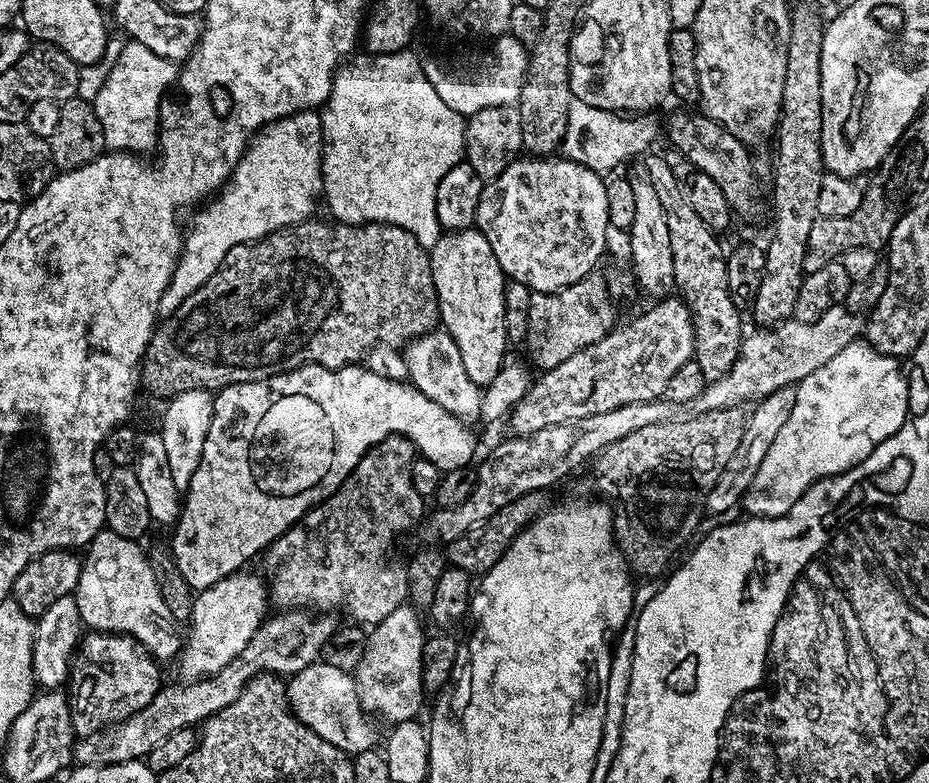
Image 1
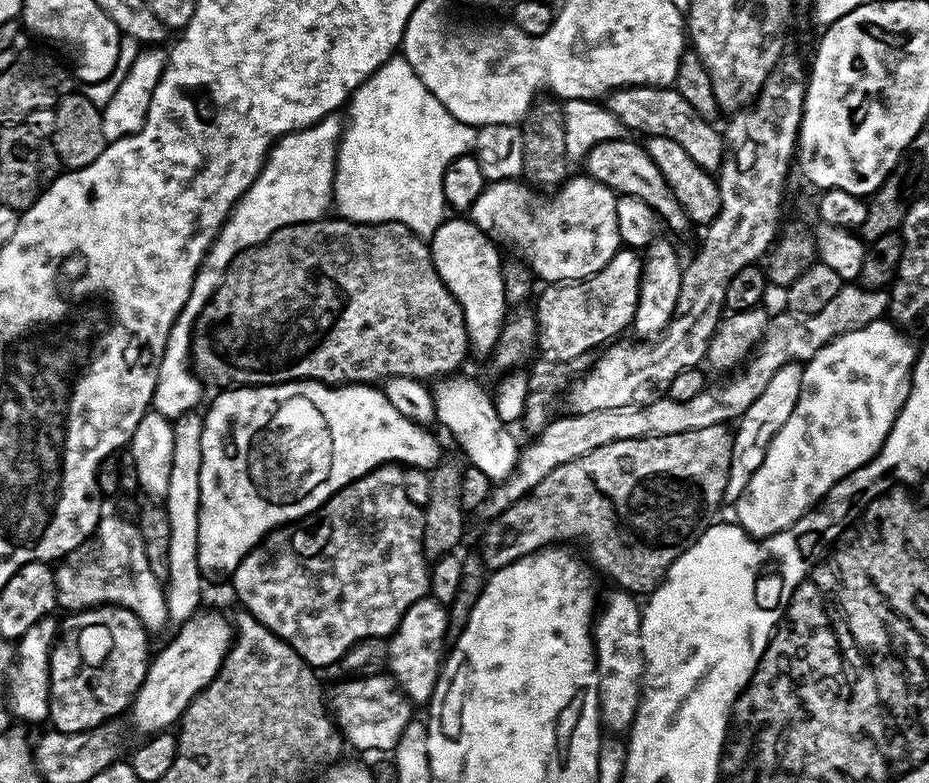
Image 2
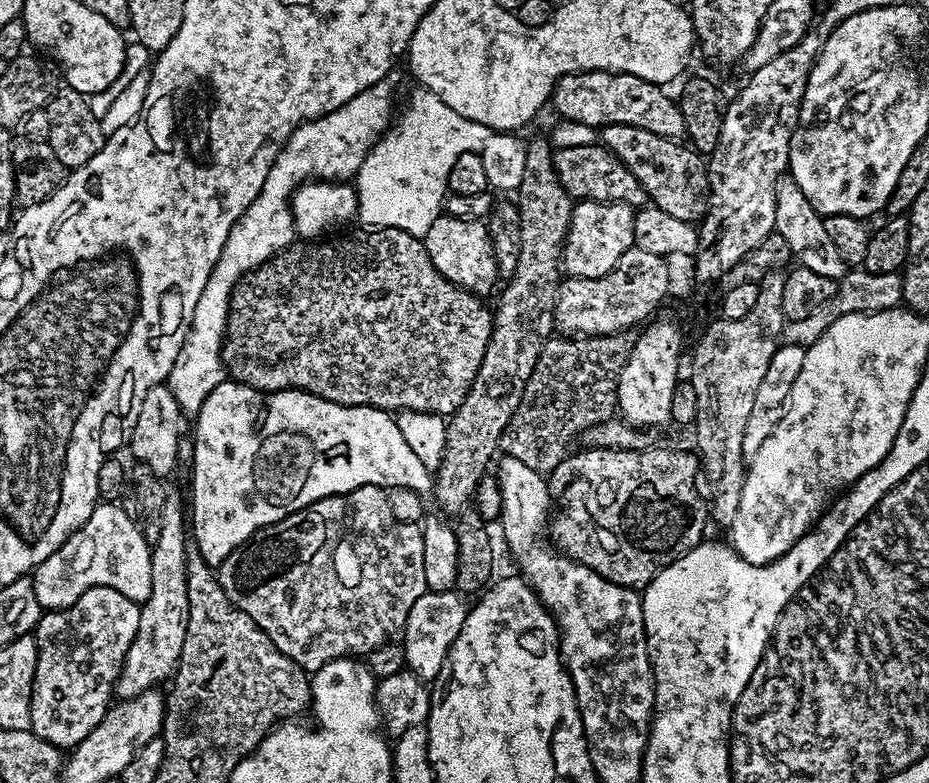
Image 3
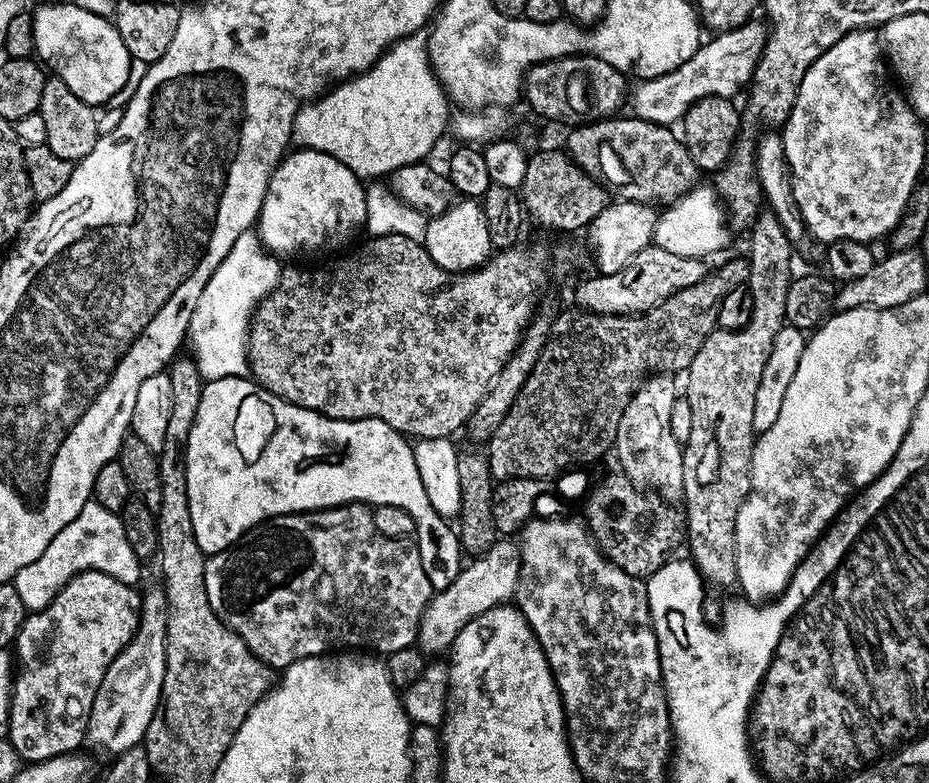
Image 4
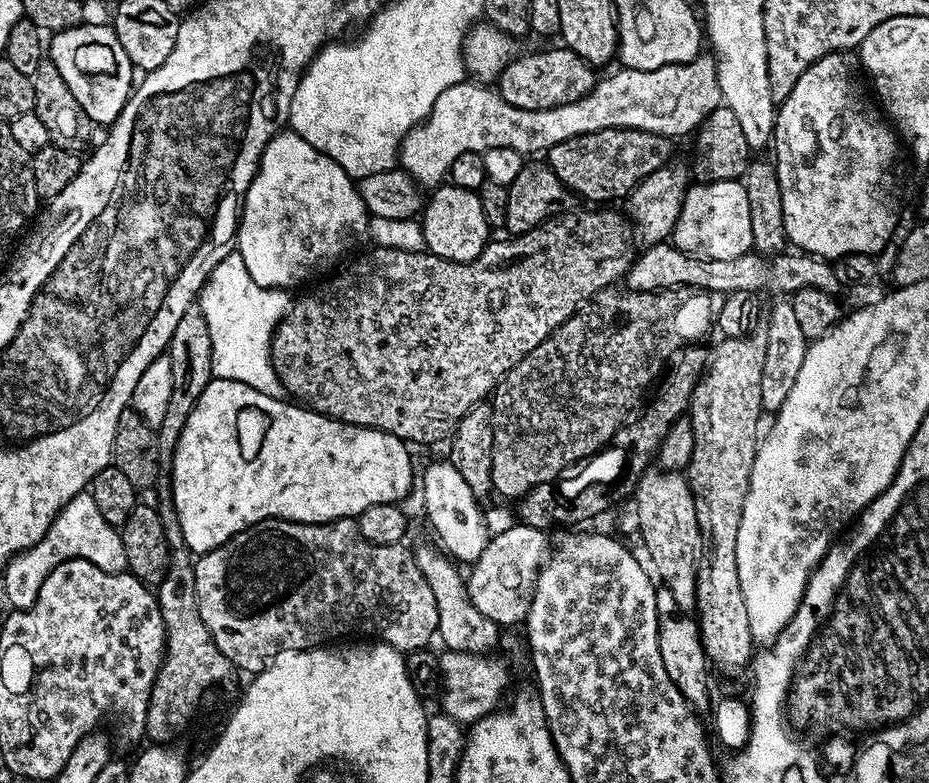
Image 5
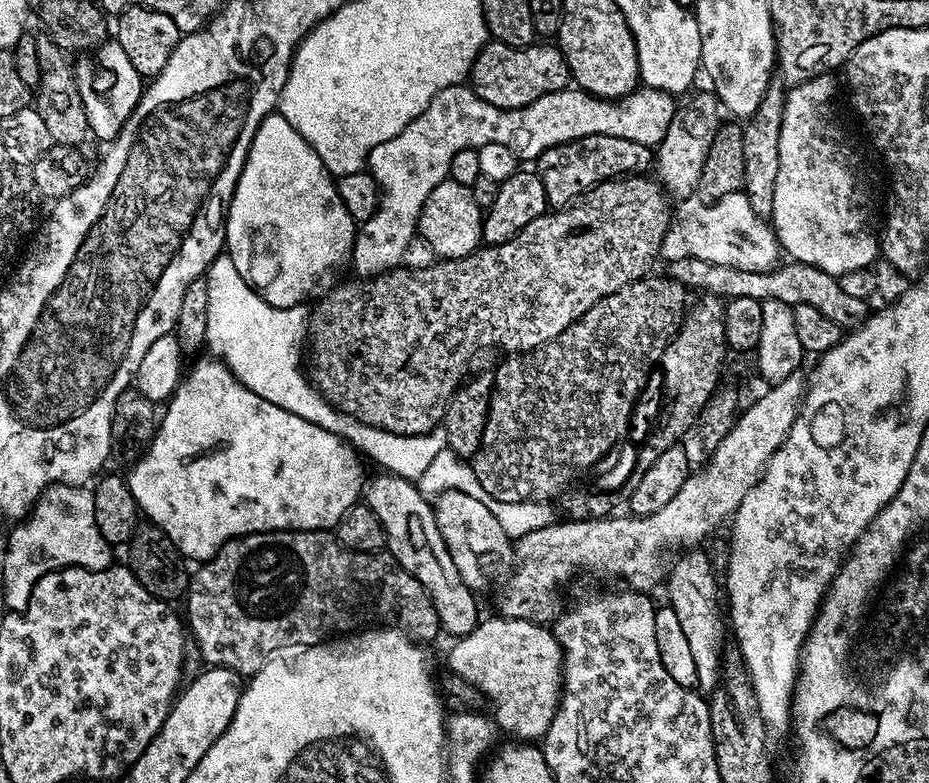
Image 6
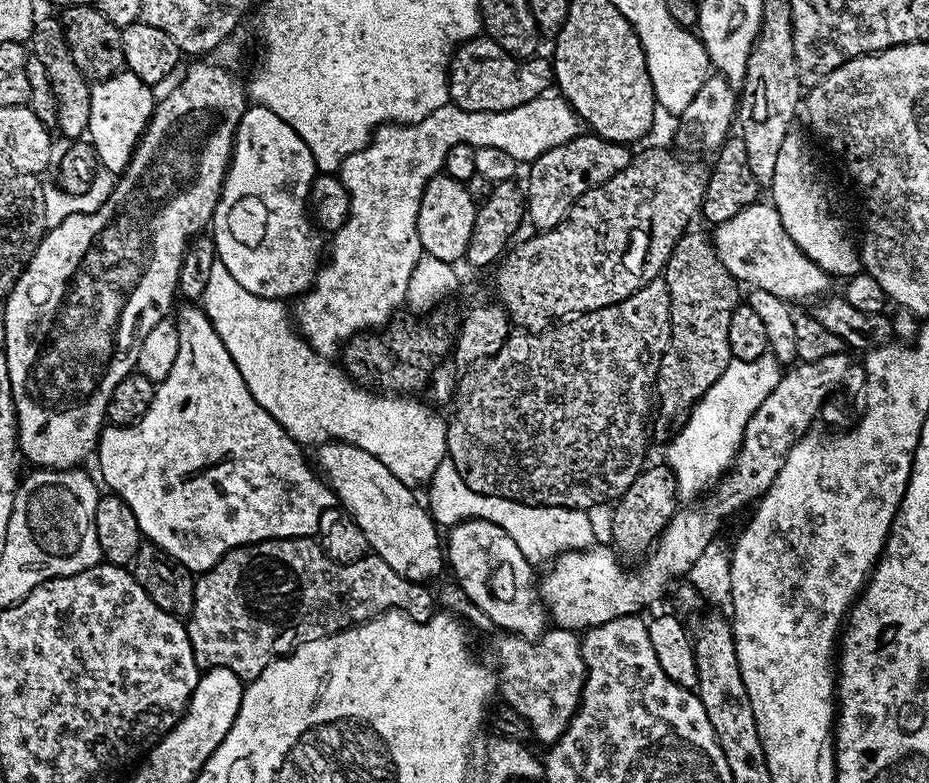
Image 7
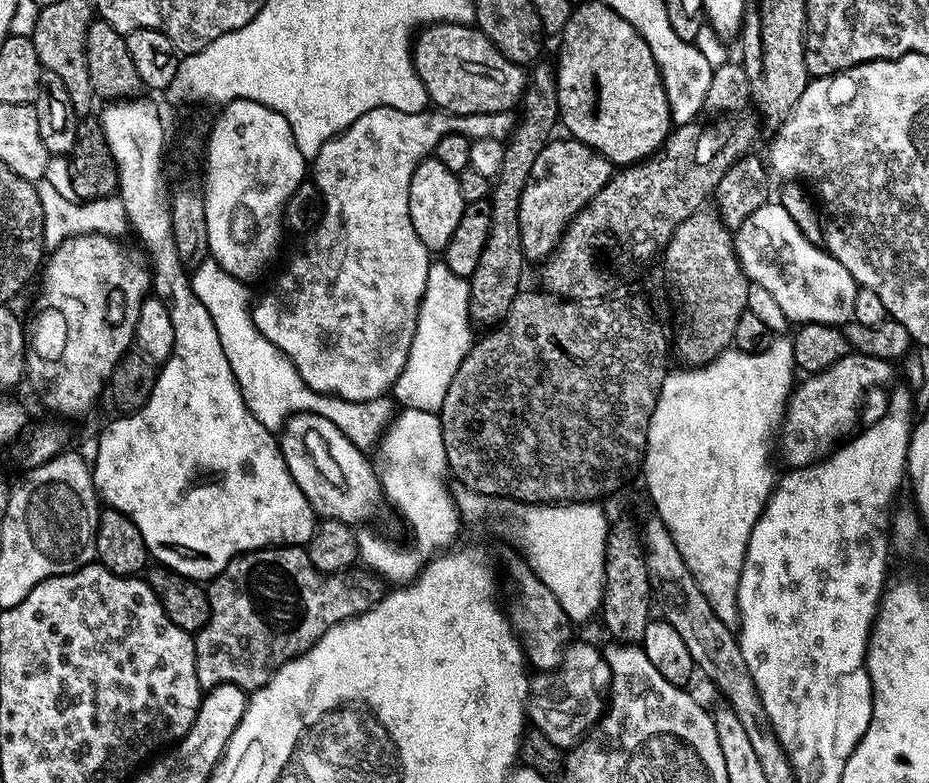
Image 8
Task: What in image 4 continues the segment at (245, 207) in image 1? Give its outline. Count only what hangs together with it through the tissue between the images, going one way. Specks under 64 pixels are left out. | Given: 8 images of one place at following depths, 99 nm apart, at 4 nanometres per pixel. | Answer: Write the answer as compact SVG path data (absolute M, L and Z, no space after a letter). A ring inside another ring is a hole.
M420 34L407 36L387 49L374 67L329 87L316 99L303 104L296 111L292 123L292 140L298 142L300 148L318 150L338 158L338 162L346 165L361 181L372 182L387 177L407 164L427 161L432 147L449 127L448 108L450 109L448 93L432 70L425 37ZM252 230L241 234L218 270L214 270L210 282L206 282L188 323L186 340L189 345L192 343L190 355L204 381L249 375L248 330L252 313L269 292L277 291L281 280L281 261L265 248L259 235Z

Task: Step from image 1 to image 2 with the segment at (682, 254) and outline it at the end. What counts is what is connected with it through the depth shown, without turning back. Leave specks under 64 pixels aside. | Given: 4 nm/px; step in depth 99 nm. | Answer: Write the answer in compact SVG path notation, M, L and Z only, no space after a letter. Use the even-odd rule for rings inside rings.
M621 138L616 140L598 142L589 150L582 160L583 171L592 179L605 184L611 192L633 196L642 202L646 202L648 208L653 208L661 221L668 223L672 232L684 232L690 228L690 221L686 210L682 210L682 202L674 198L674 192L662 178L662 172L658 166L654 166L654 160L650 158L643 143Z

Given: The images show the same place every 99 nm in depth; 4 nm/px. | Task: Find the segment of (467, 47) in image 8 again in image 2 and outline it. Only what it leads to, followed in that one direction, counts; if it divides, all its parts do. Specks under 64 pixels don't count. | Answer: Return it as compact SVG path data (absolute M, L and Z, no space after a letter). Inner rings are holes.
M632 85L617 88L605 99L605 107L619 119L625 129L636 130L642 136L666 137L677 142L694 162L710 173L717 173L726 155L723 133L715 125L698 114L690 102L686 102L676 89L670 86L646 87Z

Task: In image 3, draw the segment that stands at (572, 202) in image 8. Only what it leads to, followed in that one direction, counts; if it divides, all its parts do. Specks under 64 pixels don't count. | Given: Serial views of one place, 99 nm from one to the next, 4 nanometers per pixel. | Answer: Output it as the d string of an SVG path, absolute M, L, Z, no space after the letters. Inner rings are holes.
M606 125L599 129L599 143L615 154L638 178L649 201L666 210L670 218L699 222L708 213L708 166L705 157L679 139L659 136L628 125Z

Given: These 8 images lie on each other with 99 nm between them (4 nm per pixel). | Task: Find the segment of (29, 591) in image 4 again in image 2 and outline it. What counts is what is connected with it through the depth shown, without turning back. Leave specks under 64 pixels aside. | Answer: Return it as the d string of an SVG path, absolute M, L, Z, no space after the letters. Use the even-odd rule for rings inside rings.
M105 515L100 521L100 525L96 527L95 532L84 541L82 546L78 546L74 551L69 552L67 557L61 559L59 563L55 565L54 575L56 577L56 602L65 613L71 614L73 612L83 612L85 608L94 608L97 606L115 606L117 608L125 608L130 610L136 617L138 617L144 624L144 627L149 630L155 630L160 628L163 624L169 623L168 607L164 601L164 589L162 582L158 578L154 578L154 570L150 570L150 562L146 562L146 550L142 546L142 538L140 537L139 527L135 523L132 524L128 520L123 520L120 516L108 516Z

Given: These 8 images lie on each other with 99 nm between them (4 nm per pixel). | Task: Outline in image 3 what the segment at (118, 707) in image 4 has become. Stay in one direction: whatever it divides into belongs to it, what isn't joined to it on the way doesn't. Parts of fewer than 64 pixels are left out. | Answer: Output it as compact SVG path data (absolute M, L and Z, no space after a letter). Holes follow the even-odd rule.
M176 494L169 495L162 510L162 530L158 542L151 545L150 598L140 604L138 634L126 650L126 658L116 679L115 695L120 700L132 700L138 694L151 692L175 673L180 663L182 642L186 642L186 622L188 621L188 550L190 536L186 531L186 508L180 505Z

